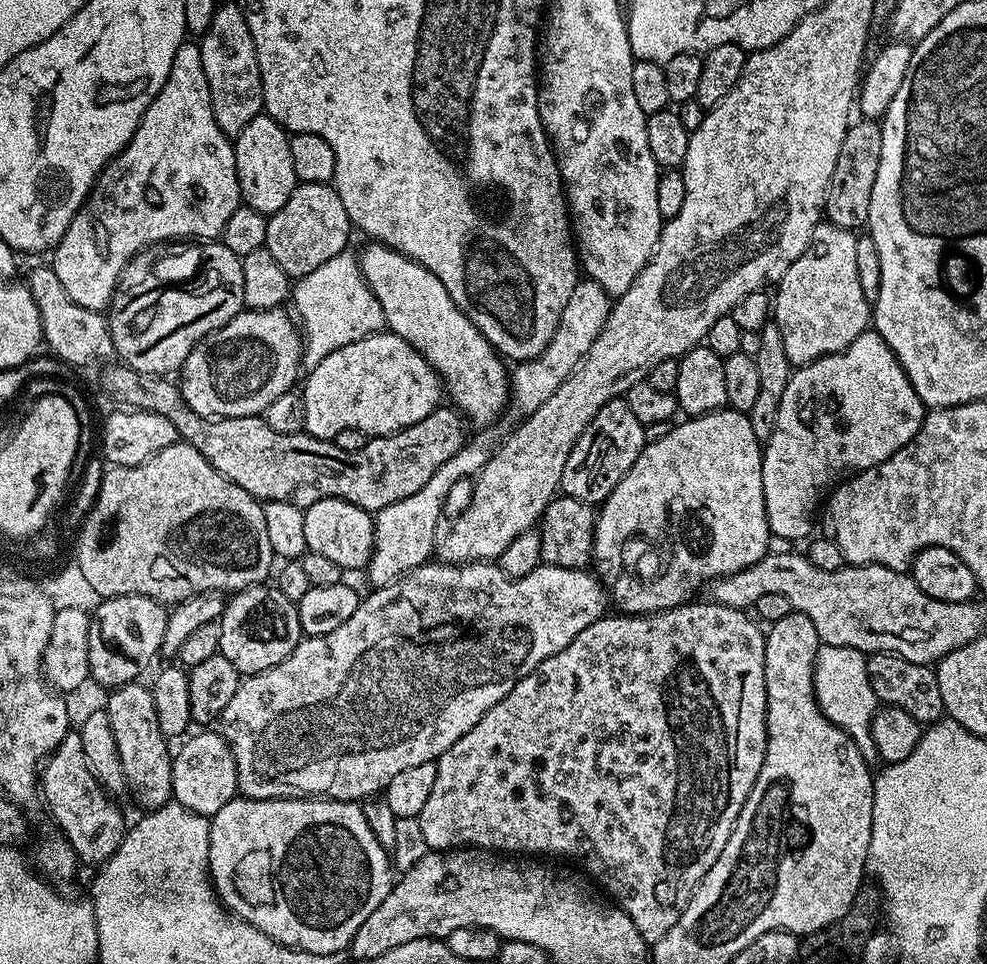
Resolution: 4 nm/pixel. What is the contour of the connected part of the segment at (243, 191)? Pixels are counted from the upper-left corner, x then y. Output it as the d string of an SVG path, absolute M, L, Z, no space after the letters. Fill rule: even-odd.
M267 114L254 117L234 137L236 150L236 173L240 187L240 199L245 205L265 214L281 210L297 188L294 162L290 159L289 133Z

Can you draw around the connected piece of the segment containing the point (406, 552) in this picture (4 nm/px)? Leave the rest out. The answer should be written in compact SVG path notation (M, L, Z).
M492 430L476 435L480 436L473 435L456 454L445 459L444 465L432 474L430 482L426 482L426 486L422 486L418 494L410 494L410 498L402 498L375 513L374 546L366 569L366 575L372 586L390 584L411 568L429 563L431 556L428 555L431 552L433 555L438 544L436 527L440 524L440 511L444 508L444 499L451 494L452 487L463 476L475 477L498 447L498 439L496 440Z

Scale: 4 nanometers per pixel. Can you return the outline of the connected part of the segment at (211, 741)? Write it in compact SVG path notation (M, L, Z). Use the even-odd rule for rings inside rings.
M219 731L191 736L183 741L185 744L177 752L175 749L172 756L172 800L199 816L211 818L237 795L234 754Z

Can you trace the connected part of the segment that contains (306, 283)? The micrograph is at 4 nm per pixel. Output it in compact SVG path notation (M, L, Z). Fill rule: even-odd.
M348 250L324 260L318 270L307 270L303 275L291 289L290 304L296 307L294 316L304 341L302 364L305 369L318 366L334 350L374 335L385 327L382 306L378 306L378 298L374 298L370 286L360 273L359 259L351 256Z

